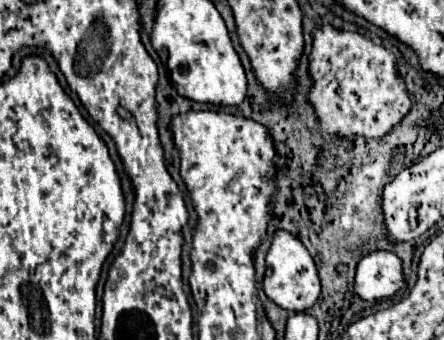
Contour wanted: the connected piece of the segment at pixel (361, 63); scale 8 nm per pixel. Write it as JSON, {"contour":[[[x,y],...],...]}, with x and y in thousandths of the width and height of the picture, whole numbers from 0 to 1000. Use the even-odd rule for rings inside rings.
{"contour":[[[750,76],[714,82],[705,94],[696,218],[709,235],[696,294],[741,394],[858,406],[899,365],[926,318],[912,241],[890,206],[885,159],[804,94],[764,94]]]}

